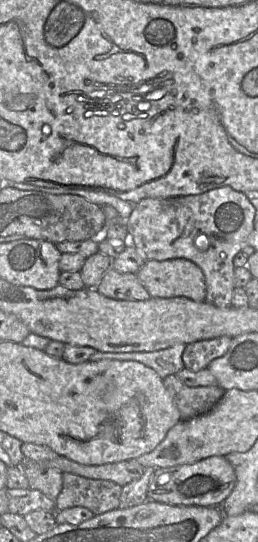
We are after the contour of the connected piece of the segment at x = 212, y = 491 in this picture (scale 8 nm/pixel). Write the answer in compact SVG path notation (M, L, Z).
M211 456L192 464L156 468L149 484L148 500L169 505L220 507L235 484L235 471L229 461L224 456Z

